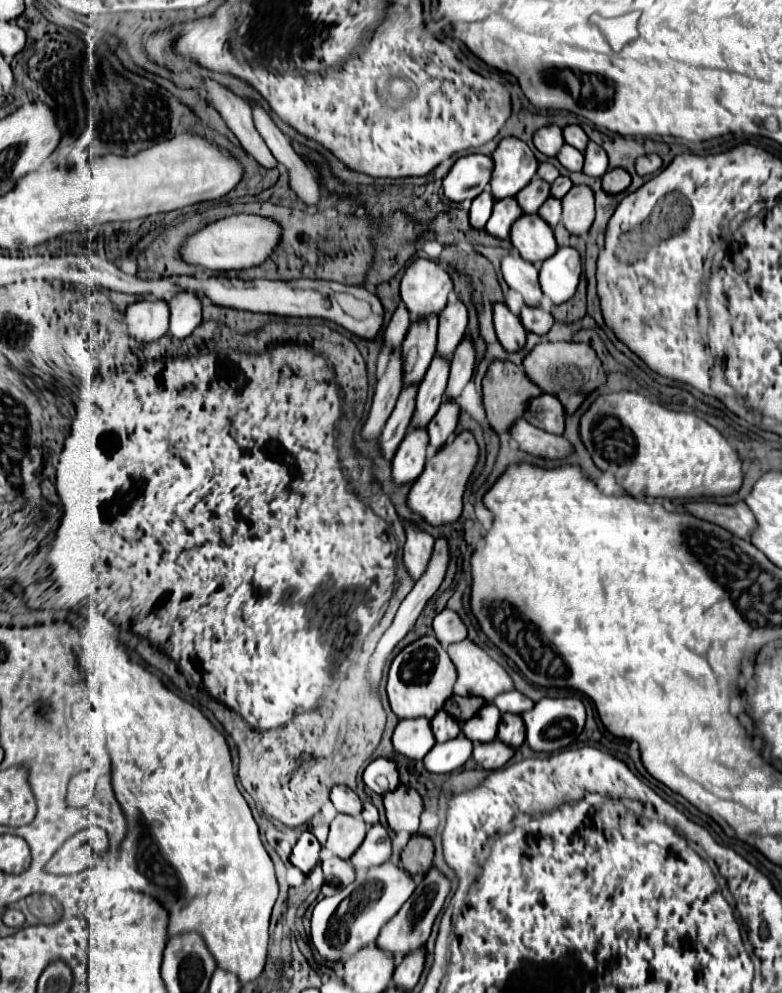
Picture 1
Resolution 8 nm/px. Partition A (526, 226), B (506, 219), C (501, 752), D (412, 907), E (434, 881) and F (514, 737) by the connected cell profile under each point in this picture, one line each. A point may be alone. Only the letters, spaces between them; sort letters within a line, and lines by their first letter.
A
B
C
D E
F

